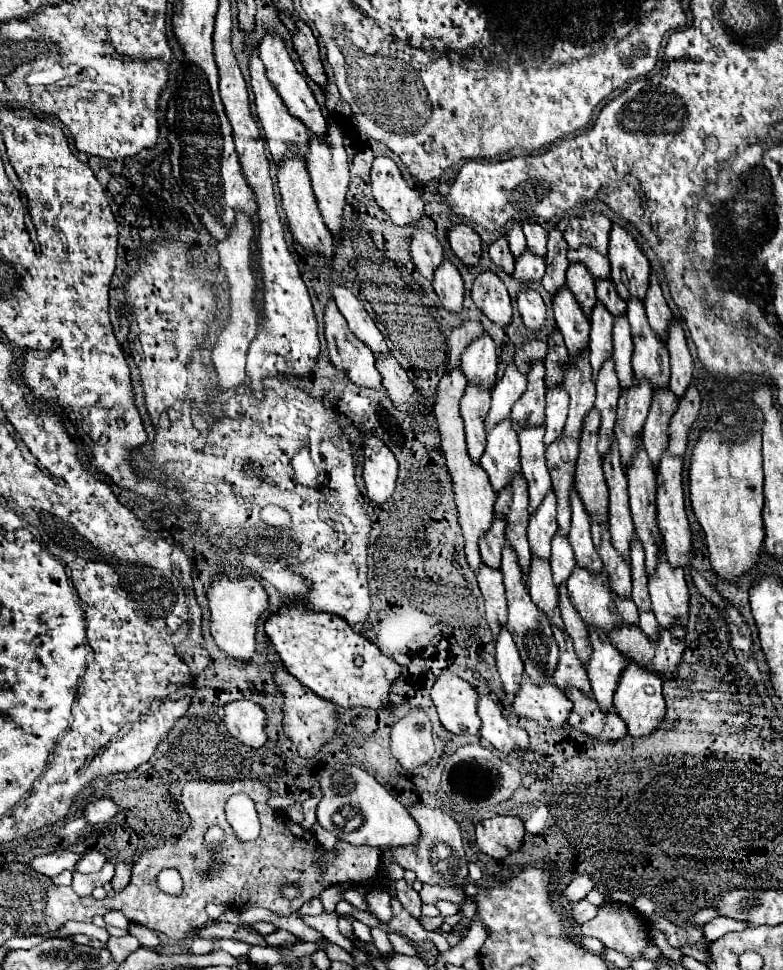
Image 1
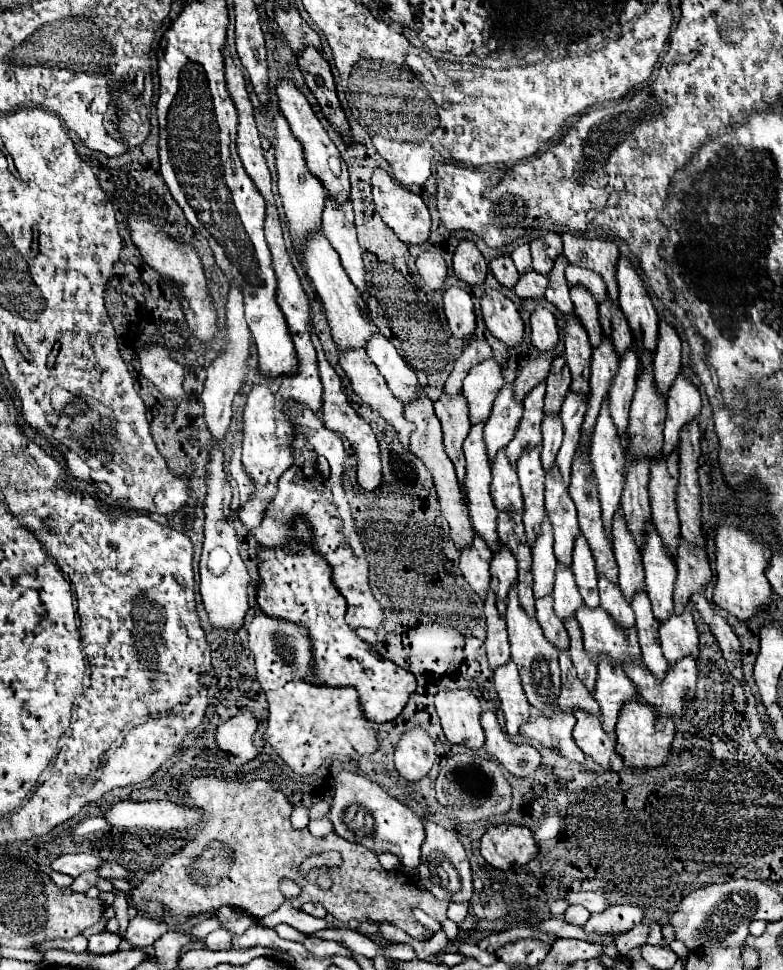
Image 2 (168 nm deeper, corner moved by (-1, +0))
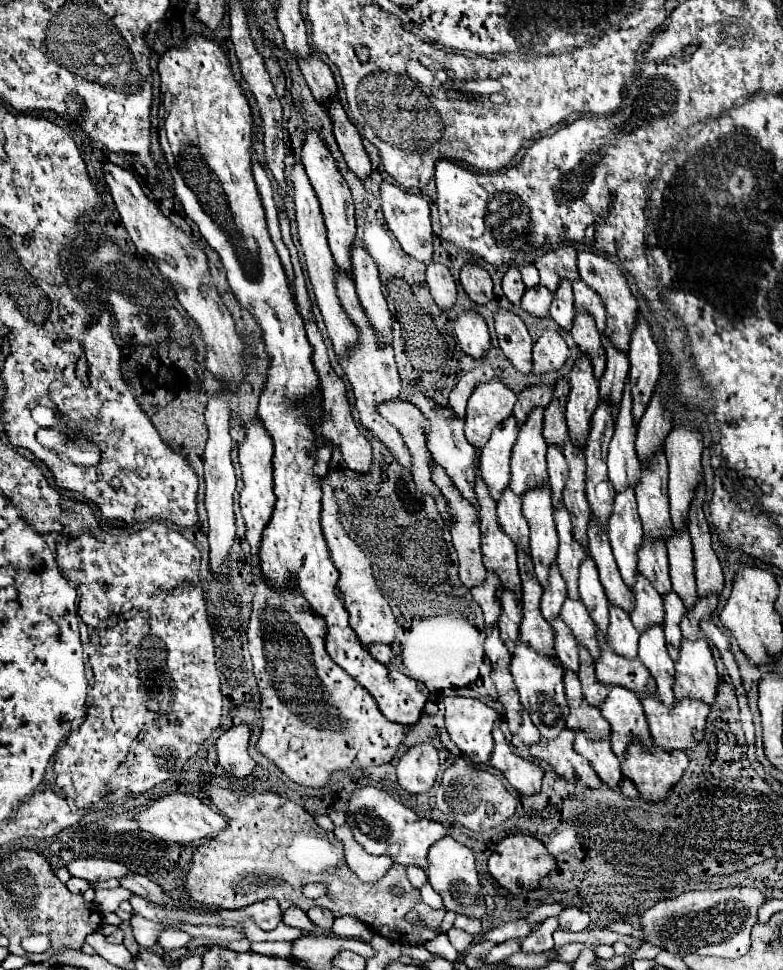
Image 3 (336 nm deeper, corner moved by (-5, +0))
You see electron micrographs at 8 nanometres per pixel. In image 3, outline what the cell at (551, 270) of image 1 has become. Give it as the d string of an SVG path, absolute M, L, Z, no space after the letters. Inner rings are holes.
M561 281L557 293L553 295L551 303L551 319L565 331L571 329L575 317L575 307L573 307L573 291L569 281Z

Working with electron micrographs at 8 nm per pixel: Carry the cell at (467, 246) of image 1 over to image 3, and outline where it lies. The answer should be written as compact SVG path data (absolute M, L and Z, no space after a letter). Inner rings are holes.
M465 265L461 269L461 285L469 299L477 305L485 305L493 299L493 283L485 269L479 265Z

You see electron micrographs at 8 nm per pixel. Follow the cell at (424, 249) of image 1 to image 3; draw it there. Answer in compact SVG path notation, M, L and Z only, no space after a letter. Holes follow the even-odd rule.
M441 263L427 265L427 285L441 311L449 311L455 305L457 287L455 287L453 275L449 273L449 269L445 265L441 265Z

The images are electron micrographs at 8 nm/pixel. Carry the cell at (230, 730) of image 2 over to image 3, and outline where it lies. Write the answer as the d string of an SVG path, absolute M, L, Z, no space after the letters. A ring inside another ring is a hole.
M237 725L237 727L231 727L229 731L225 731L215 743L221 767L237 779L249 777L249 773L255 767L255 761L247 753L249 735L251 735L251 731L247 725Z

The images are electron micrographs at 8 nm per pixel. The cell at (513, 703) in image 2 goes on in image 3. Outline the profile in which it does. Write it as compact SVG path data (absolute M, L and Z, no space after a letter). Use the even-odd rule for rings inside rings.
M523 711L523 725L521 725L519 733L513 735L513 745L515 745L517 749L521 749L521 747L535 745L535 743L539 743L539 741L541 741L541 735L537 733L537 727L533 725L529 713Z

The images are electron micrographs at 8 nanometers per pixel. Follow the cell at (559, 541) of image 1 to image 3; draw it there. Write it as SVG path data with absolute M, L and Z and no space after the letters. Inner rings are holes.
M567 599L561 609L561 619L573 631L577 643L585 645L585 649L589 649L589 653L597 659L597 627L593 625L585 605L581 601Z

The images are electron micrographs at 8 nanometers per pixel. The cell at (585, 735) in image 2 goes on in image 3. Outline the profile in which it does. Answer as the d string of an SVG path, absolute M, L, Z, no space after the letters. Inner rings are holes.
M577 731L575 751L587 761L591 761L589 765L593 767L593 771L599 775L599 779L605 785L609 785L611 789L617 789L621 785L623 781L621 761L617 761L615 753L611 751L609 741L591 741L585 737L585 733Z

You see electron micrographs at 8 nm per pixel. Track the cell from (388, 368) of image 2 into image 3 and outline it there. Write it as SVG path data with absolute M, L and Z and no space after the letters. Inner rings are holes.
M419 393L407 395L407 399L409 399L413 405L419 407L419 411L427 417L427 421L429 421L429 425L431 425L431 431L429 431L429 435L427 435L427 447L429 447L429 451L431 451L435 463L445 469L445 473L447 473L449 479L453 481L455 489L457 489L467 501L471 501L471 505L479 511L479 507L477 507L477 495L473 493L473 481L475 481L475 477L477 477L477 465L475 465L475 463L477 463L477 449L465 439L465 433L463 433L465 423L463 423L463 419L457 419L457 415L455 415L449 407L441 407L441 405L437 405L433 399L427 399L427 397L419 395Z

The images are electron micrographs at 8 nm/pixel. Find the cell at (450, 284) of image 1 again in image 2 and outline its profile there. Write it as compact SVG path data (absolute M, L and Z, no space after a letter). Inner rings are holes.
M451 285L443 293L443 303L445 303L447 323L453 335L461 339L469 339L475 329L475 313L473 313L473 303L469 293L461 287Z

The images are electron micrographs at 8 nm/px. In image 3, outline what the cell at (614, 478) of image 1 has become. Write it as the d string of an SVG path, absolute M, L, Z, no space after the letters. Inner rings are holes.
M637 575L635 609L631 613L633 627L639 633L643 633L645 629L649 629L649 625L663 625L663 617L665 617L665 609L661 605L661 595L643 575Z

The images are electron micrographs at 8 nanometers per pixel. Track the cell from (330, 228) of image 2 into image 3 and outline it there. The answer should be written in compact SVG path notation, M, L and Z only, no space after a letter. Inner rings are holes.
M355 241L351 249L351 261L353 261L353 277L355 277L359 303L361 307L365 307L369 325L373 325L377 333L377 341L381 345L391 345L393 341L391 312L381 290L382 284L377 265L373 257L361 247L359 241Z

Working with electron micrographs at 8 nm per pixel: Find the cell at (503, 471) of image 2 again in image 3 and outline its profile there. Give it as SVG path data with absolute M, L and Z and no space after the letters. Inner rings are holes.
M505 489L497 503L497 521L501 529L505 529L505 535L509 535L517 547L529 553L529 527L521 513L521 497L517 497L511 489Z

